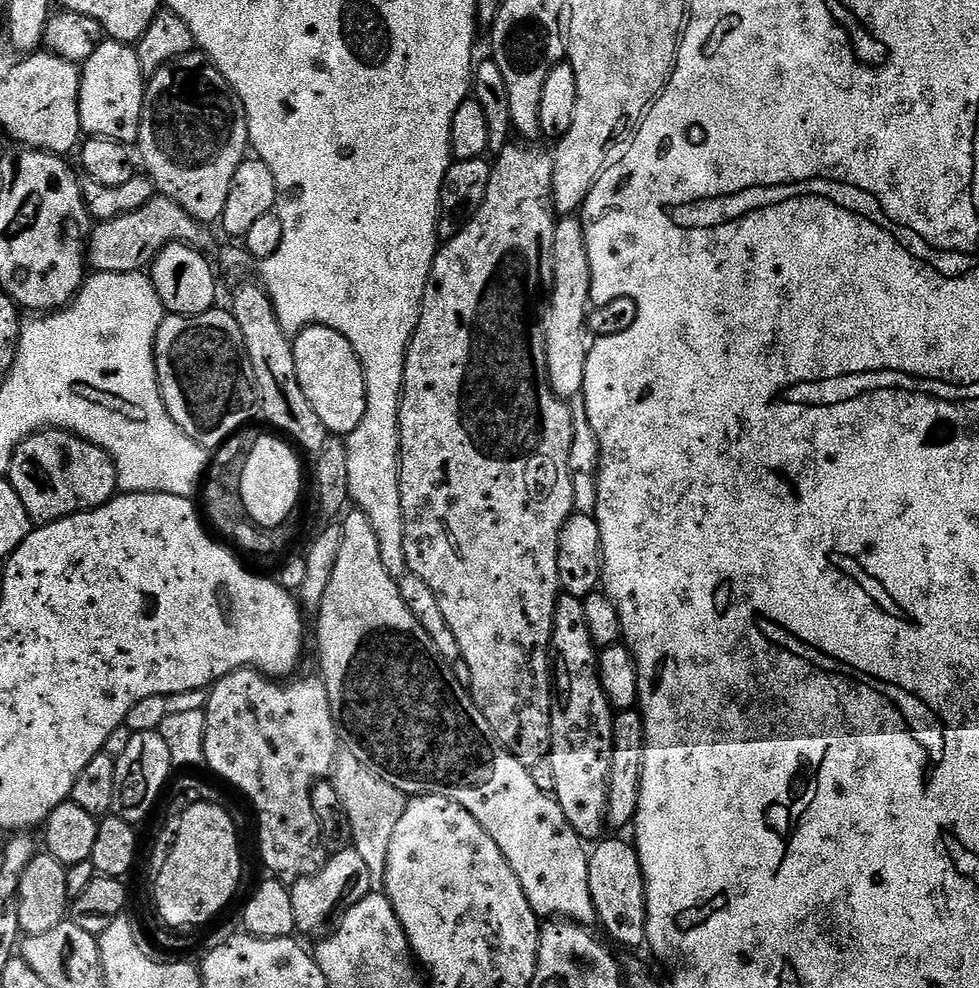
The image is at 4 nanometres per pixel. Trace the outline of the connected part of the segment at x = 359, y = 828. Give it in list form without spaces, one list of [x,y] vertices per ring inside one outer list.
[[[346,750],[337,755],[330,782],[338,790],[338,798],[342,798],[346,818],[350,818],[351,847],[366,861],[373,893],[383,893],[386,854],[390,854],[390,838],[394,838],[394,828],[402,819],[406,797],[404,793],[394,790],[390,782],[382,782],[382,778],[370,774],[370,770],[366,770],[366,766],[362,766],[362,762],[358,762],[358,758]]]

